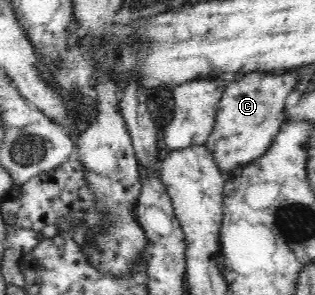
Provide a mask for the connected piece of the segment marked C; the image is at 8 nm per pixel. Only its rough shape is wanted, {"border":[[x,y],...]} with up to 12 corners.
{"border":[[297,73],[228,82],[207,150],[223,179],[271,148]]}

